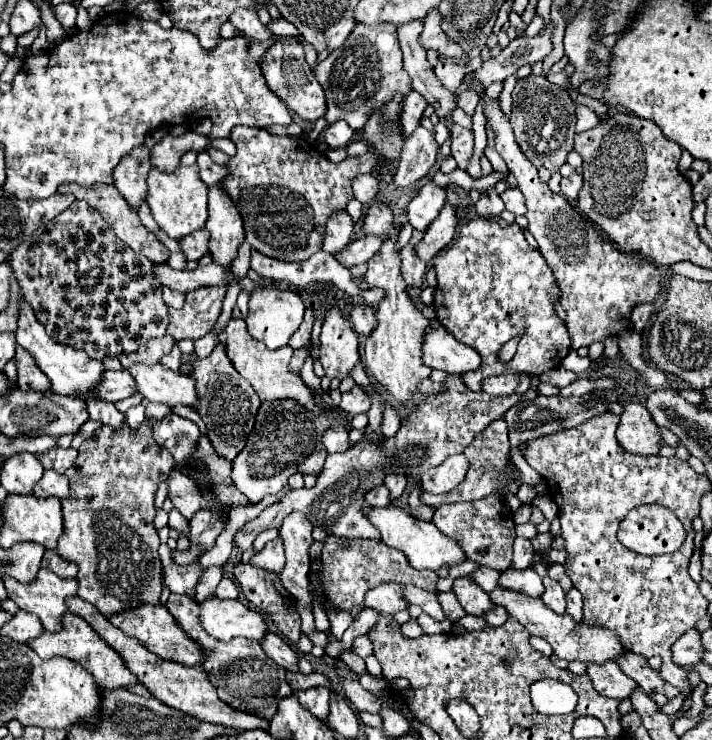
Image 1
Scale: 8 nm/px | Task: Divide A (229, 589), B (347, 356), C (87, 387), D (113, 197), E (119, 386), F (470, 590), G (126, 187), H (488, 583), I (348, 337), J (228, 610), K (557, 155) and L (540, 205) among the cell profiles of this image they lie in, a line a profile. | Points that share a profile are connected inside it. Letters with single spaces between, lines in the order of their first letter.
A
B I
C
D
E
F
G
H
J
K
L

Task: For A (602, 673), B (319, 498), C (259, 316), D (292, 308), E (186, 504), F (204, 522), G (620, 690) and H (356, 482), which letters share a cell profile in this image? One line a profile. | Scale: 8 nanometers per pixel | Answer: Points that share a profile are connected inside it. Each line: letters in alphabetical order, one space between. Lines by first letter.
A G
B H
C D
E
F

